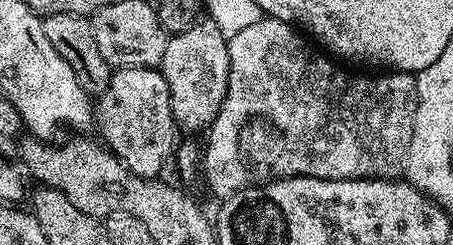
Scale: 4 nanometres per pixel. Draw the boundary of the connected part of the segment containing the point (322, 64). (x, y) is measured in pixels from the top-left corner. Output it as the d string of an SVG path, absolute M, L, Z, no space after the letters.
M272 18L251 22L251 26L239 30L239 34L228 37L228 56L225 97L217 117L207 129L209 141L205 144L205 180L215 195L228 198L234 192L240 192L250 186L257 186L270 180L283 180L287 176L310 176L324 180L396 180L404 173L405 155L411 142L417 109L417 77L414 73L389 70L381 74L385 76L356 76L355 73L345 69L348 67L342 66L336 59L330 58L324 51L314 47L294 25Z

